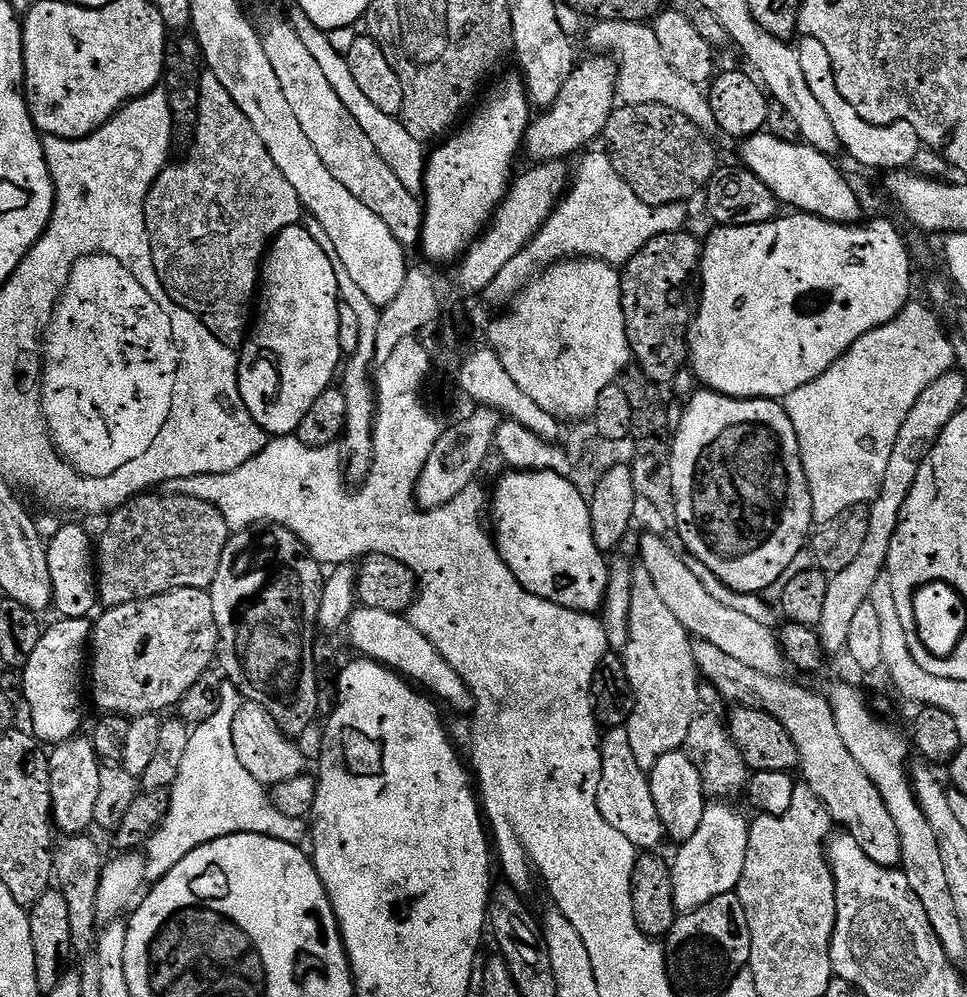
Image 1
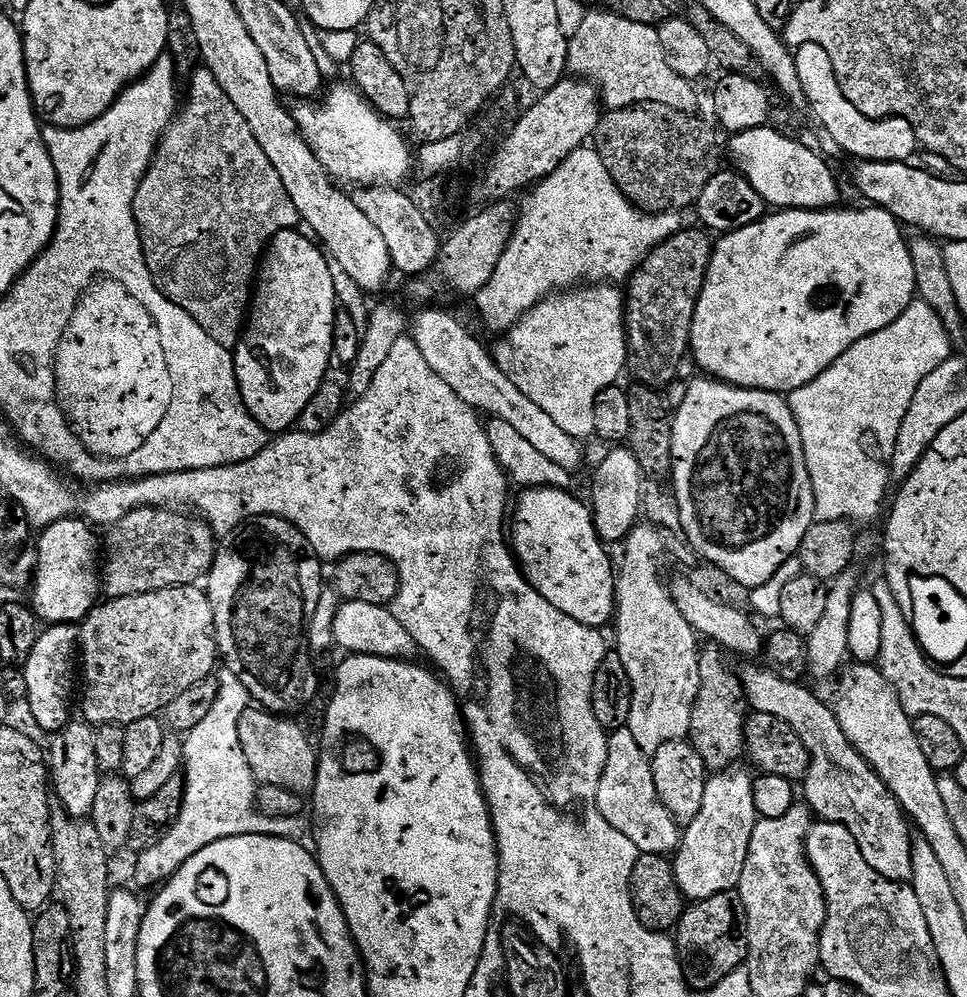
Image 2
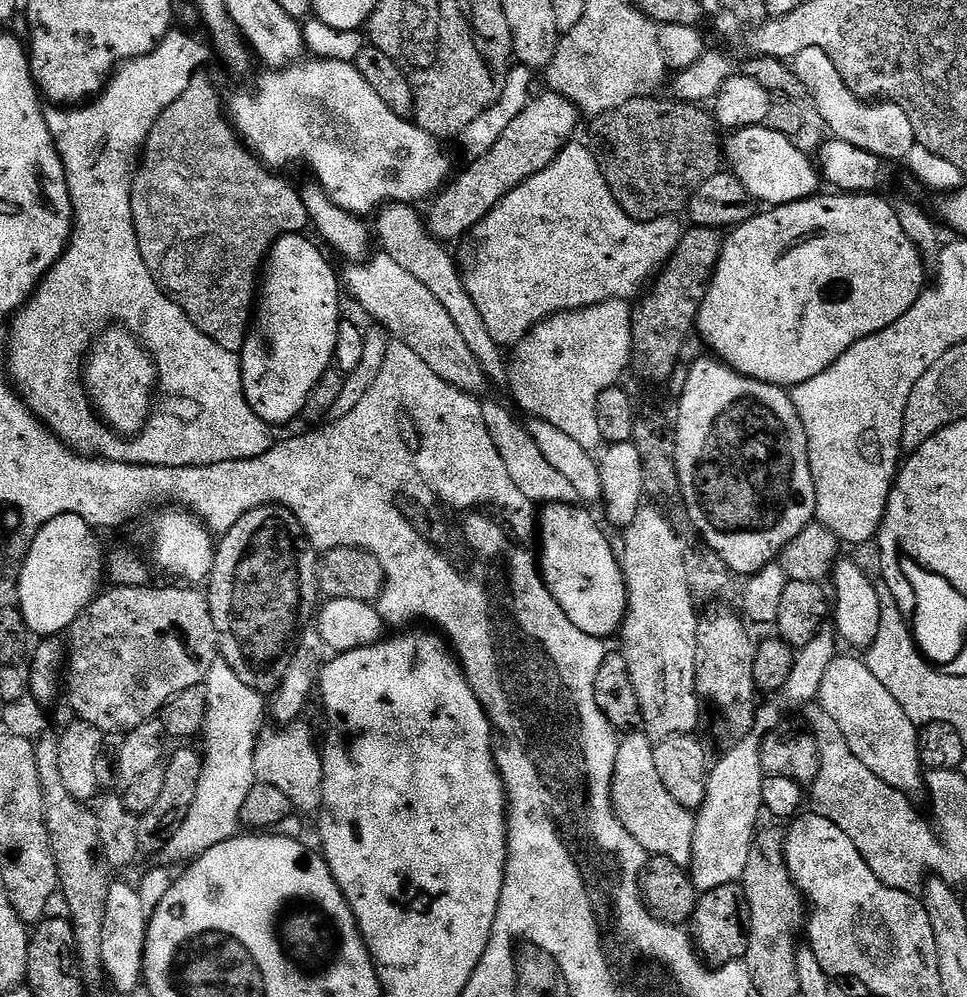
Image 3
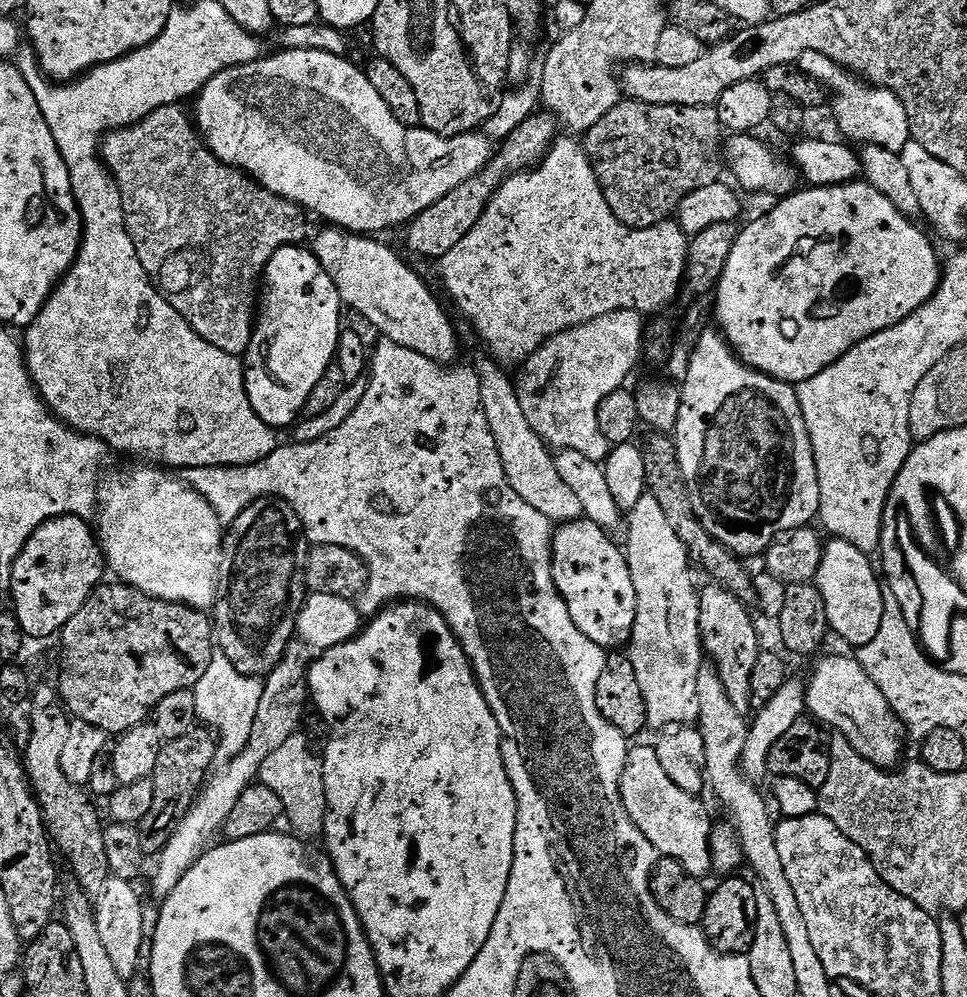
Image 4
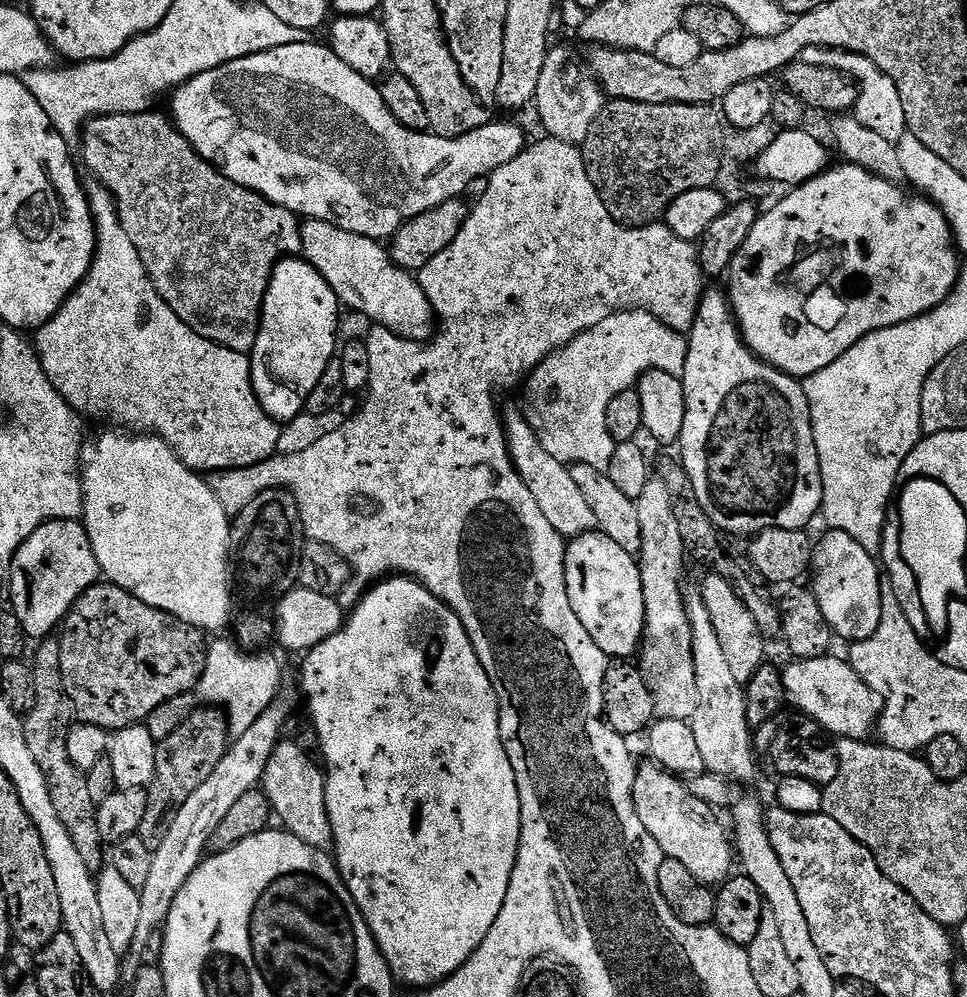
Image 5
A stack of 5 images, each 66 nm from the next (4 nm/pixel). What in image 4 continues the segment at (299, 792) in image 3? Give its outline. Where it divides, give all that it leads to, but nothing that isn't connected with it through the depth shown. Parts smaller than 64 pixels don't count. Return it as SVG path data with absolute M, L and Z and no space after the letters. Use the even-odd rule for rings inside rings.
M297 734L286 738L278 750L264 762L258 777L259 783L270 786L274 794L278 794L284 807L284 816L292 823L292 832L297 837L323 837L324 819L328 813L328 799L326 798L326 782L324 781L324 765L321 757L312 753L308 740L304 734Z

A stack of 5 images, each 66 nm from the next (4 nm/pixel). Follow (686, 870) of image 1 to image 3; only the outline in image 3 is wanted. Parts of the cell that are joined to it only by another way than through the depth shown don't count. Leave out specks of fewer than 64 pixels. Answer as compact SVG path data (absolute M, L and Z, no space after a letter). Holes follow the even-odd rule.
M761 703L756 709L756 721L749 736L743 736L741 740L735 741L732 749L721 758L720 761L711 765L708 774L708 789L704 805L695 813L696 829L694 830L694 850L692 851L692 862L690 875L697 893L703 894L710 890L718 890L718 886L726 886L743 881L746 866L753 863L752 843L756 840L756 823L762 817L762 786L766 775L760 757L760 746L765 736L770 735L775 728L780 727L782 717L780 708L776 704Z

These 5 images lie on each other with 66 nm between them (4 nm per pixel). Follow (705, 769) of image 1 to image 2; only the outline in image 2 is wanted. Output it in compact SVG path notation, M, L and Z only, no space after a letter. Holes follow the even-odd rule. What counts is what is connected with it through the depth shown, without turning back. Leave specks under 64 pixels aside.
M705 647L700 654L700 699L697 700L694 708L694 718L688 731L687 739L698 750L698 758L702 758L705 769L709 773L717 774L731 769L732 764L739 756L745 755L744 747L744 725L750 709L744 698L744 687L740 684L739 675L735 671L728 669L728 664L724 661L725 653L719 647Z

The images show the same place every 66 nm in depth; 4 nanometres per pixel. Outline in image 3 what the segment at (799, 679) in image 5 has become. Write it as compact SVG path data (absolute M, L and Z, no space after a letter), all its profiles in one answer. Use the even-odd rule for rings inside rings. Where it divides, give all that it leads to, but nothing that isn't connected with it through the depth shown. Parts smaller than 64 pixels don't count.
M848 654L852 656L837 655L834 662L830 664L830 670L826 670L826 678L822 678L822 686L818 697L819 707L826 710L826 714L830 714L830 718L834 718L834 722L838 722L838 730L842 730L850 750L854 750L854 754L859 760L874 770L874 774L878 774L878 778L882 778L882 782L886 782L890 786L894 786L899 792L915 794L922 788L922 765L920 763L920 751L918 750L918 726L914 722L910 722L910 718L906 718L906 710L902 710L902 706L898 706L894 694L890 694L890 690L886 690L886 686L882 686L882 682L878 682L878 678L874 678L874 674L870 674L867 663L863 659L860 660L859 655Z

